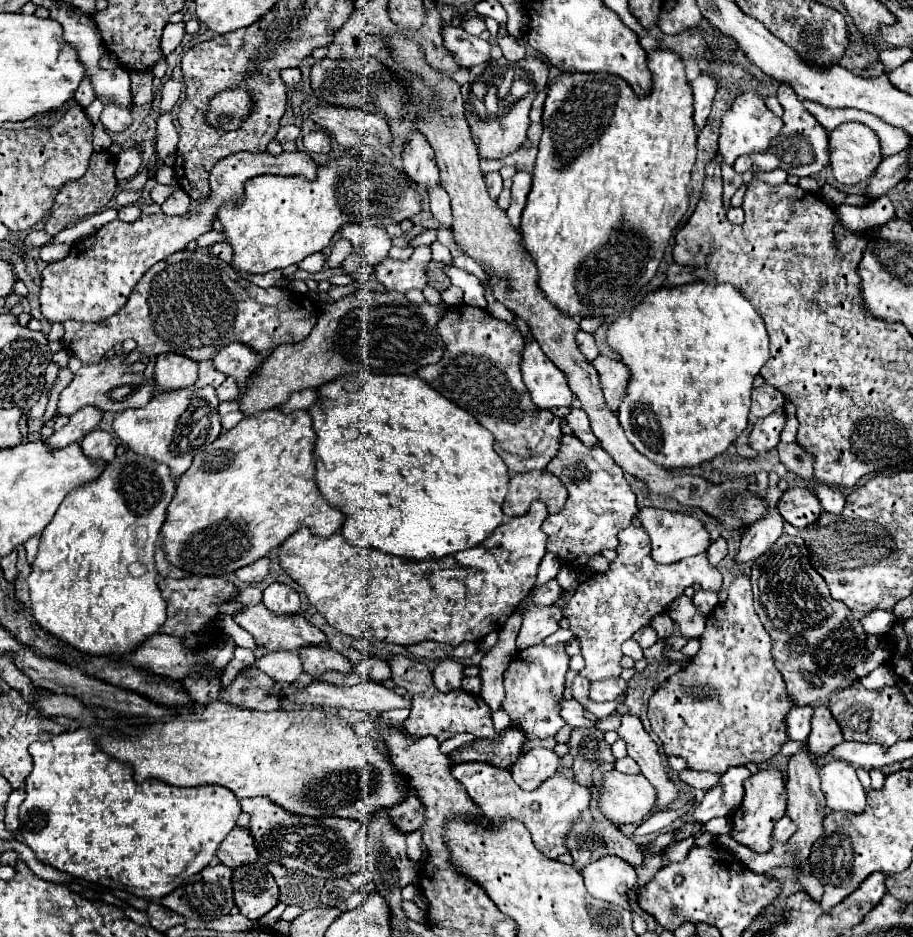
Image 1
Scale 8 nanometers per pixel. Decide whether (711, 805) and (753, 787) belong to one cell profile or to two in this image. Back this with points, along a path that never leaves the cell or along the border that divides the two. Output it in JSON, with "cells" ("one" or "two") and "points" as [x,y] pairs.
{"cells":"two","points":[[729,817],[729,815],[735,812],[735,809],[740,807],[744,797],[743,783],[752,774]]}

